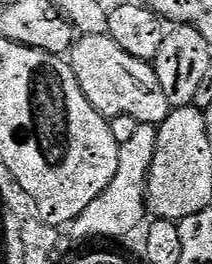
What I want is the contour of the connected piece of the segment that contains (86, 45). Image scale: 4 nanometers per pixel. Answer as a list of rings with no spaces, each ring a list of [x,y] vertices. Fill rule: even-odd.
[[[80,35],[70,45],[69,66],[81,90],[85,90],[85,98],[103,116],[128,116],[137,118],[139,124],[158,126],[171,113],[171,103],[165,98],[165,90],[161,90],[161,82],[157,82],[154,67],[141,58],[133,58],[133,54],[125,54],[110,35]]]

